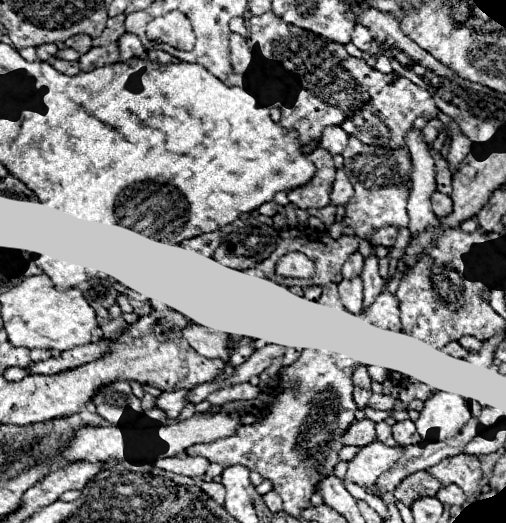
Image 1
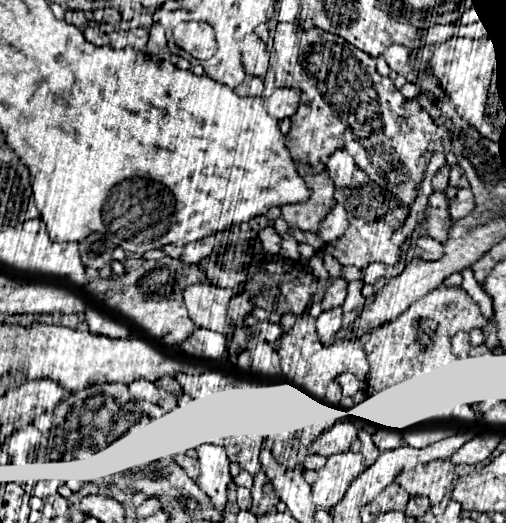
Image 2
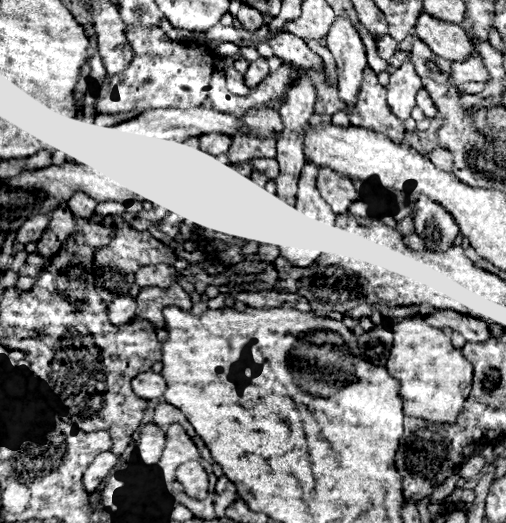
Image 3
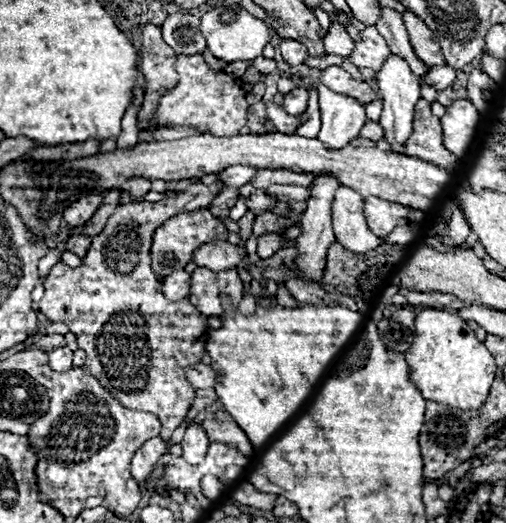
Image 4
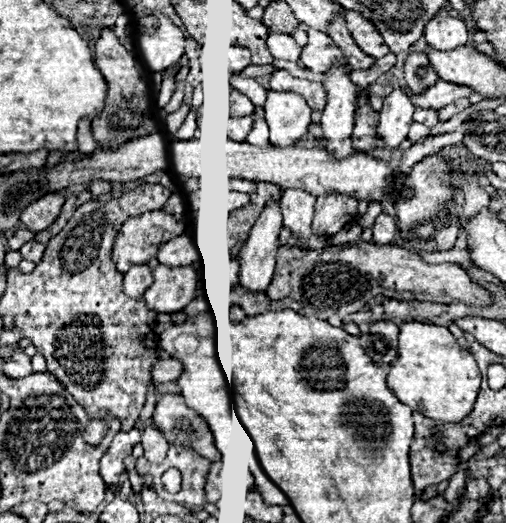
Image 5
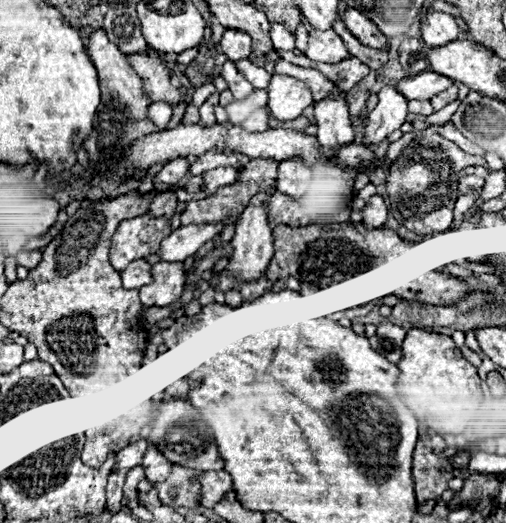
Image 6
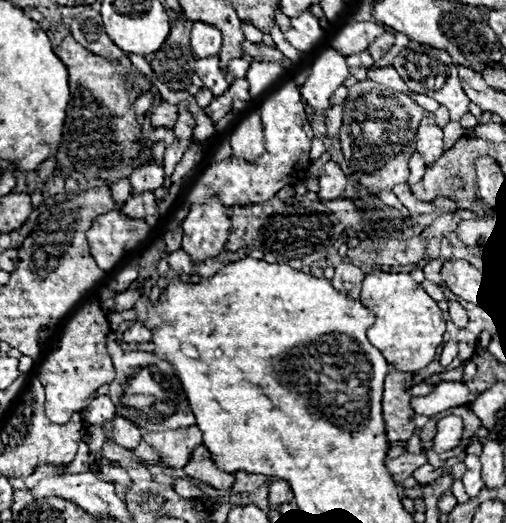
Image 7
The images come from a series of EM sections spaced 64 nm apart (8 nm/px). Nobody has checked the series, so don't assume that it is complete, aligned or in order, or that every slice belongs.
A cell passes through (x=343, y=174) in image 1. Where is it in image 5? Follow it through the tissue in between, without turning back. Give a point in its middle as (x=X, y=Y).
(x=181, y=252)

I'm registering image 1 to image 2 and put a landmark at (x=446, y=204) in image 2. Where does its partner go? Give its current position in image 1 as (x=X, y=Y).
(x=441, y=151)

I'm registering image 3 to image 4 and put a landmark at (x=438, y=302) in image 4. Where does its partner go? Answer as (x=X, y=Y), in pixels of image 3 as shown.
(x=416, y=313)

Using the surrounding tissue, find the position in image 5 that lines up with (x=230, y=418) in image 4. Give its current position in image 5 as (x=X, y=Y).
(x=188, y=410)

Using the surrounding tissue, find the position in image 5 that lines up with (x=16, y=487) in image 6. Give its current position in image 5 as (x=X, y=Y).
(x=13, y=466)

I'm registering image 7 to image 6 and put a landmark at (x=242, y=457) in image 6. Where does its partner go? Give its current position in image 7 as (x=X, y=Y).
(x=212, y=413)

